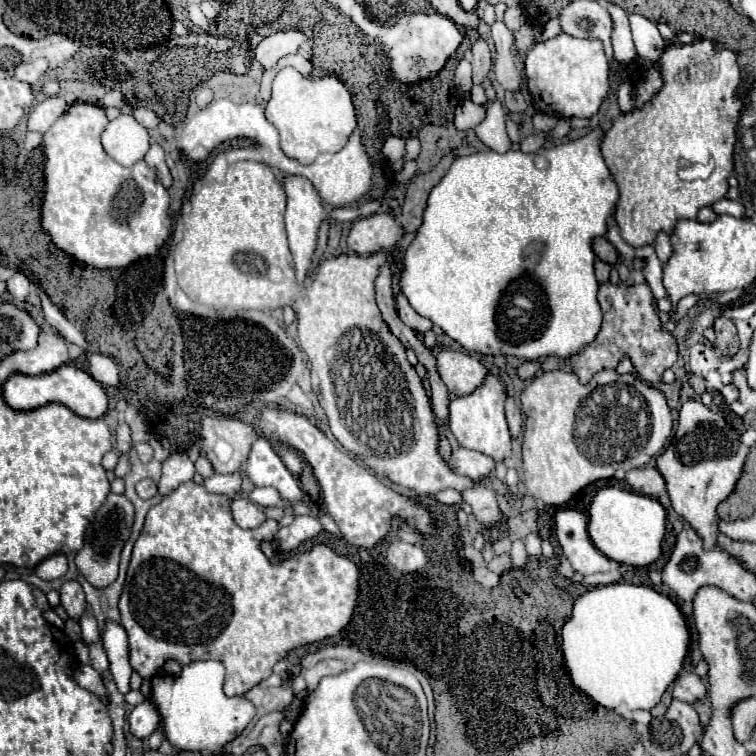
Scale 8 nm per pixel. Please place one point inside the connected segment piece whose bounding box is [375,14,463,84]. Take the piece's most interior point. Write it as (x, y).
(432, 38)

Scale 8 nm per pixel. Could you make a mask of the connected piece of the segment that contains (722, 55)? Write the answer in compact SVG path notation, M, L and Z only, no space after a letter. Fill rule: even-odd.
M697 38L691 44L669 44L665 46L665 52L661 54L659 62L649 62L649 66L657 68L663 86L653 98L643 106L635 108L627 114L621 114L615 124L605 132L601 152L605 158L605 164L619 188L619 200L615 206L615 222L621 230L621 236L631 246L643 246L653 244L657 232L667 230L671 232L679 220L695 220L699 208L713 206L715 202L723 200L729 190L729 176L733 174L733 156L735 156L735 144L737 144L737 126L739 116L743 112L743 96L739 92L741 86L741 70L737 64L737 54L715 44L713 40ZM695 152L705 152L707 158L713 158L715 170L707 180L695 180L695 182L683 182L679 178L679 158L687 158L693 162Z

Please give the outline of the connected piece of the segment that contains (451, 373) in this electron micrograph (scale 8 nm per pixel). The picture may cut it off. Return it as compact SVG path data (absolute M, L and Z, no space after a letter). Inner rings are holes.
M441 350L437 354L437 372L451 394L465 396L483 382L487 368L477 358L465 352Z

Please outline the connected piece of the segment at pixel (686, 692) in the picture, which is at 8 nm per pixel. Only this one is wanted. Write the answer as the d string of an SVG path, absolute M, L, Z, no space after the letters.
M681 672L673 684L673 698L695 704L707 696L707 688L693 672Z

